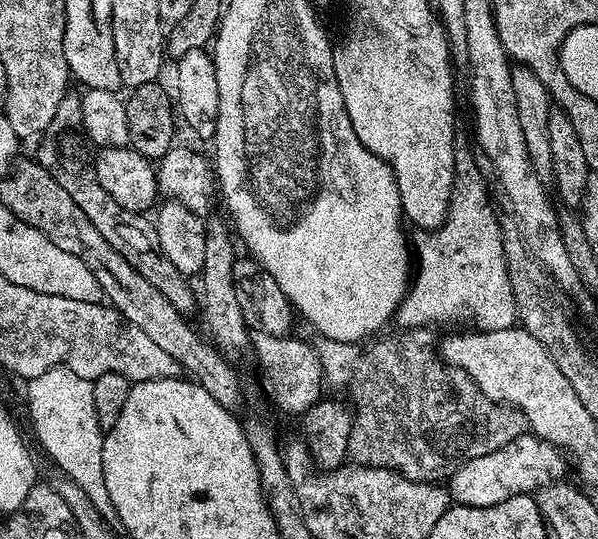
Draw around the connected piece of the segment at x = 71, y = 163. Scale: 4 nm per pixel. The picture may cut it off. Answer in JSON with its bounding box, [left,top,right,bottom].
[37,131,196,315]

